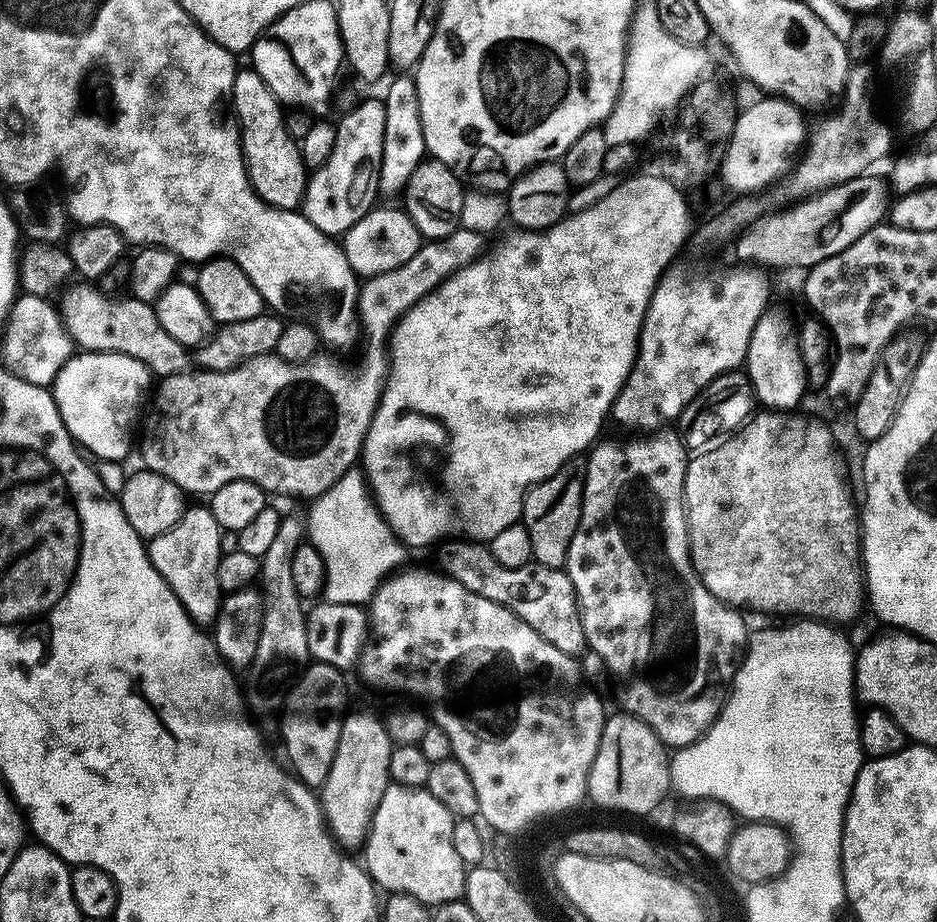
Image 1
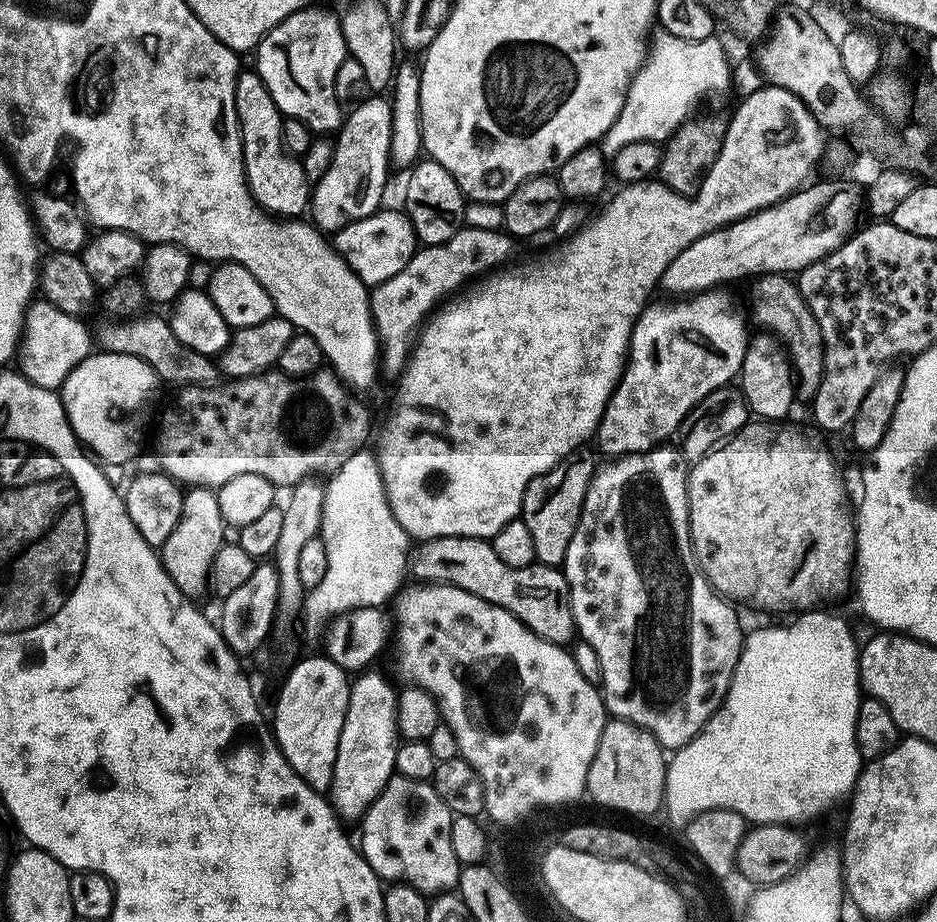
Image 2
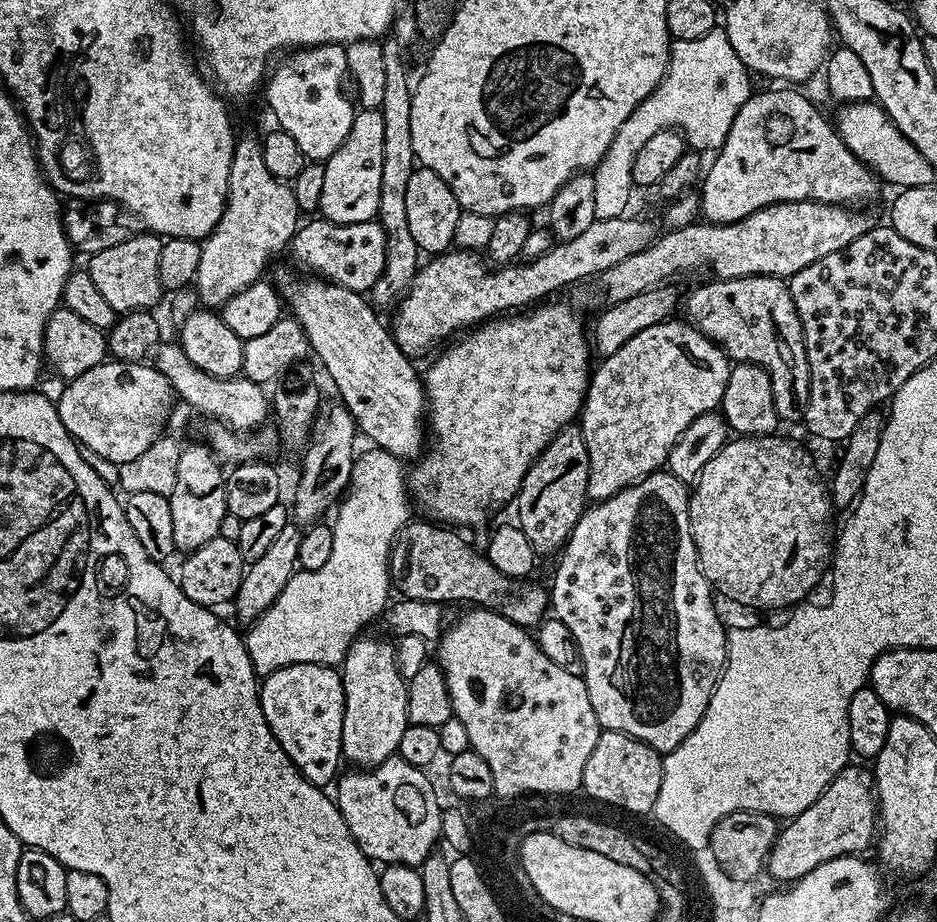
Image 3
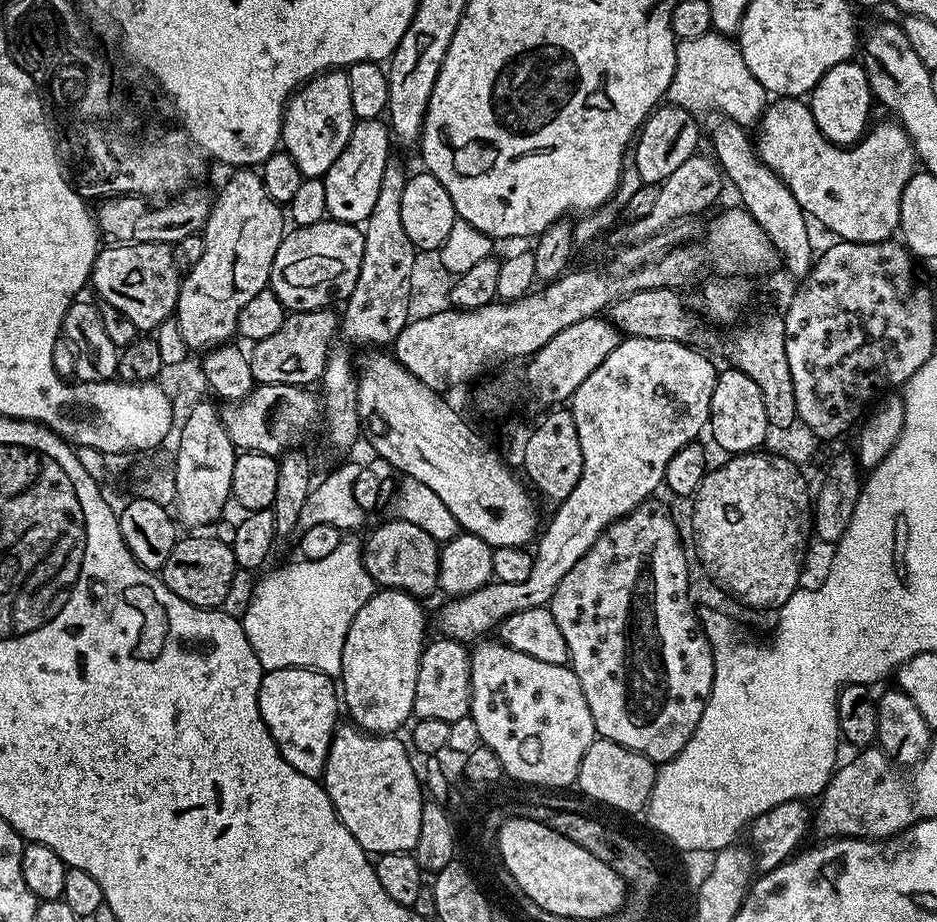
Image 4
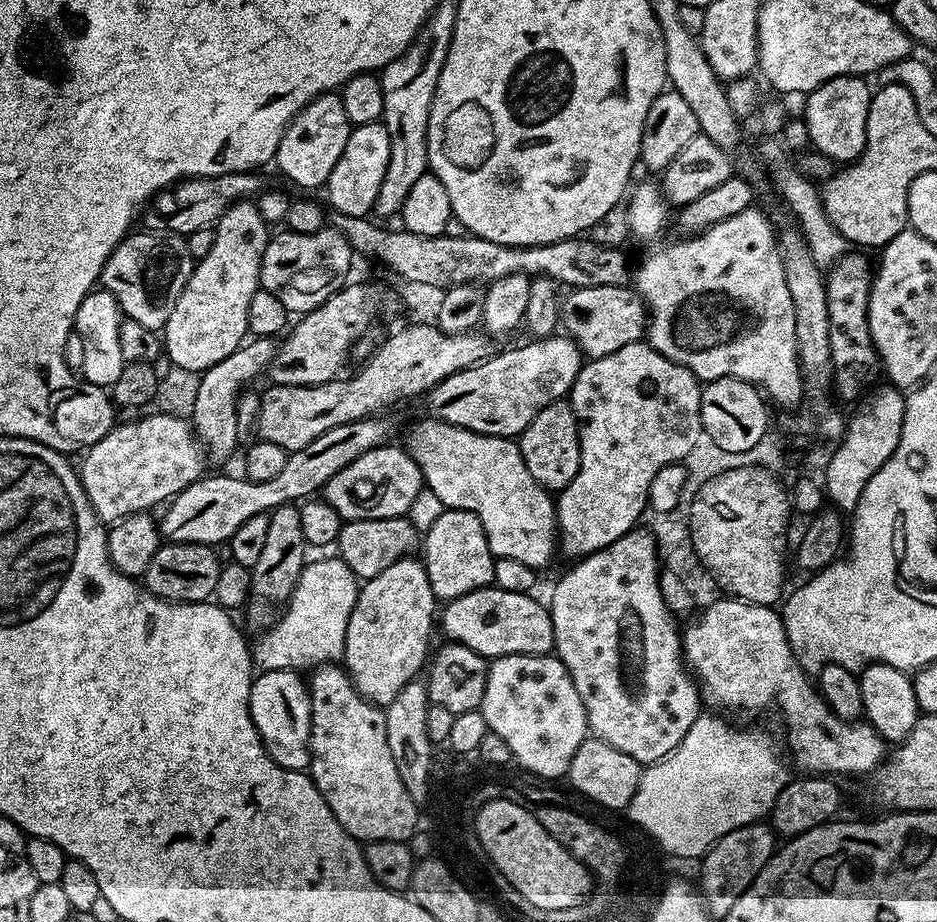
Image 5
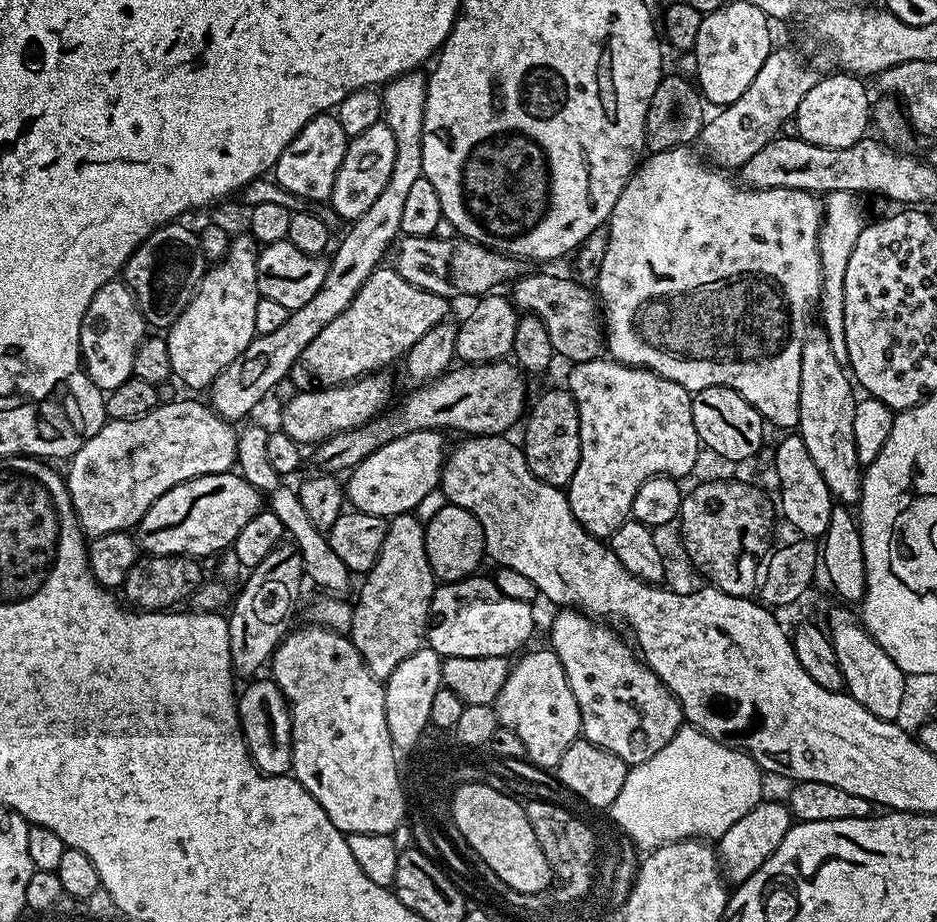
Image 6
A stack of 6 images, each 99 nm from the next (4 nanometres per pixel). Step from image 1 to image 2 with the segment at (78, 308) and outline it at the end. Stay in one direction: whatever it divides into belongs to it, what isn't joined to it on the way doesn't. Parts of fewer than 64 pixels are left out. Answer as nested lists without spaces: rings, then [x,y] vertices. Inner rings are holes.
[[[143,315],[128,322],[128,326],[116,326],[104,336],[103,347],[109,352],[130,354],[134,358],[142,358],[160,377],[165,385],[175,386],[212,386],[217,383],[218,368],[213,357],[203,356],[190,346],[178,342],[178,334],[174,334],[171,323],[160,316]]]

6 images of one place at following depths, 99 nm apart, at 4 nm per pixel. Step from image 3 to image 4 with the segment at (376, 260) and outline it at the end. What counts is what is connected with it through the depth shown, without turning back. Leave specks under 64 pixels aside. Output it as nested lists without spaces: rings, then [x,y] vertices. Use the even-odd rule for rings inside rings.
[[[325,218],[310,226],[293,227],[285,231],[278,246],[278,254],[274,254],[268,283],[273,294],[284,303],[288,312],[315,312],[317,308],[329,307],[333,303],[331,300],[347,301],[354,290],[354,282],[358,282],[363,253],[364,233],[355,224],[343,224],[341,220]]]

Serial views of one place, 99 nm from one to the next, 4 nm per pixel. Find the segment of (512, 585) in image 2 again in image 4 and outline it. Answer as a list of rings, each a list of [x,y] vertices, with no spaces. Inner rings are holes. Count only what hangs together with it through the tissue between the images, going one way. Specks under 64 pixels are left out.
[[[391,518],[380,524],[362,544],[364,572],[380,588],[401,588],[411,596],[425,598],[436,592],[439,582],[439,562],[441,545],[436,544],[437,537],[431,532],[414,526],[414,522]]]

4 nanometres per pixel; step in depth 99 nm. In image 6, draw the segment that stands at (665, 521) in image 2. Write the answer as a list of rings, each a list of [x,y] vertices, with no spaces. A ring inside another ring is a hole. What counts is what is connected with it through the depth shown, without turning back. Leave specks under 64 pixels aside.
[[[557,612],[560,613],[552,620],[550,650],[558,654],[558,662],[562,662],[562,670],[566,670],[570,690],[574,690],[574,702],[578,702],[583,739],[618,754],[618,758],[622,758],[630,766],[654,758],[654,754],[658,754],[658,750],[662,750],[662,746],[666,746],[682,727],[684,711],[680,709],[674,694],[648,669],[647,664],[634,651],[633,645],[616,633],[619,631],[584,612]]]

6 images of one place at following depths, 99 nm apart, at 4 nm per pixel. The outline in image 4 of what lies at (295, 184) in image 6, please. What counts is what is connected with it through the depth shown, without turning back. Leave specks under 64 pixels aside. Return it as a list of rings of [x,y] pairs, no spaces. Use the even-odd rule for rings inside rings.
[[[347,71],[322,72],[319,76],[313,76],[311,80],[300,85],[284,105],[284,121],[280,124],[283,151],[288,152],[290,158],[294,158],[301,177],[323,178],[338,158],[338,154],[342,154],[352,133],[352,125],[356,121],[354,106],[350,106],[350,82]]]

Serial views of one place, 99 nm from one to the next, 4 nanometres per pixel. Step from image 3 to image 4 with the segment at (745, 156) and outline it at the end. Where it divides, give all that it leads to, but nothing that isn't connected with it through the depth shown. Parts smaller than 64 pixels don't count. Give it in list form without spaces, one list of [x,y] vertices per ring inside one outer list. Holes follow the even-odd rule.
[[[776,98],[772,101],[765,107],[764,115],[758,121],[760,140],[758,136],[754,145],[764,165],[777,172],[782,182],[786,182],[790,194],[798,198],[798,206],[802,206],[804,213],[815,223],[817,220],[822,227],[829,228],[836,235],[833,237],[840,240],[865,244],[893,239],[894,229],[900,223],[902,190],[914,175],[918,164],[916,151],[903,126],[899,122],[880,124],[851,147],[840,147],[829,142],[817,130],[811,107],[803,99]]]

